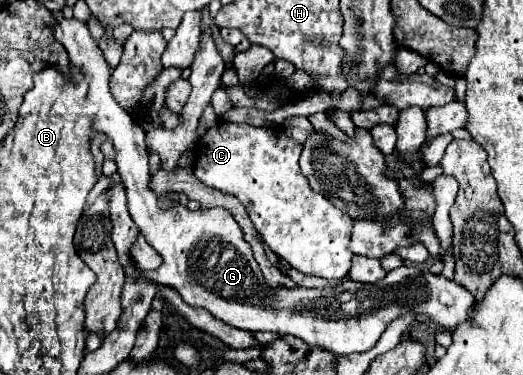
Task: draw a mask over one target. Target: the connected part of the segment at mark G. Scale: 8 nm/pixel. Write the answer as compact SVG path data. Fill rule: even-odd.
M61 16L55 20L55 24L51 24L51 30L53 30L55 38L67 48L71 64L75 68L79 68L83 74L91 74L91 86L89 86L87 98L99 108L95 114L93 128L99 132L105 132L109 136L109 140L113 142L113 146L117 150L117 160L115 160L117 172L121 174L123 184L127 188L125 192L127 192L129 214L131 214L133 222L137 224L139 232L143 232L143 236L147 236L147 242L163 256L163 264L157 270L142 271L146 278L149 276L157 284L175 288L187 304L207 308L213 316L217 316L225 324L231 324L235 328L249 330L249 332L273 330L273 332L279 332L281 336L291 334L291 336L297 336L311 346L331 348L335 354L353 354L353 352L371 350L375 346L375 342L381 338L381 334L385 332L385 328L395 318L407 316L407 312L413 314L417 320L425 318L443 330L455 330L459 324L469 320L469 312L475 308L475 298L471 296L471 292L467 292L467 288L463 288L455 280L445 278L443 274L431 274L423 268L407 266L407 264L387 272L385 278L381 278L379 282L373 282L373 284L345 280L345 282L339 282L335 286L325 286L325 288L315 288L315 290L279 286L277 292L273 292L263 280L259 264L253 258L253 250L251 250L249 242L245 240L241 226L237 224L237 220L233 218L233 214L227 208L209 208L209 210L195 210L193 212L179 203L170 210L159 208L157 194L155 194L155 190L151 190L151 174L149 174L149 164L147 164L149 152L145 146L145 130L141 126L137 126L133 122L133 118L111 96L111 92L109 92L111 66L107 64L107 60L103 58L103 52L99 50L99 46L91 38L87 24L77 20L77 18L63 18Z

